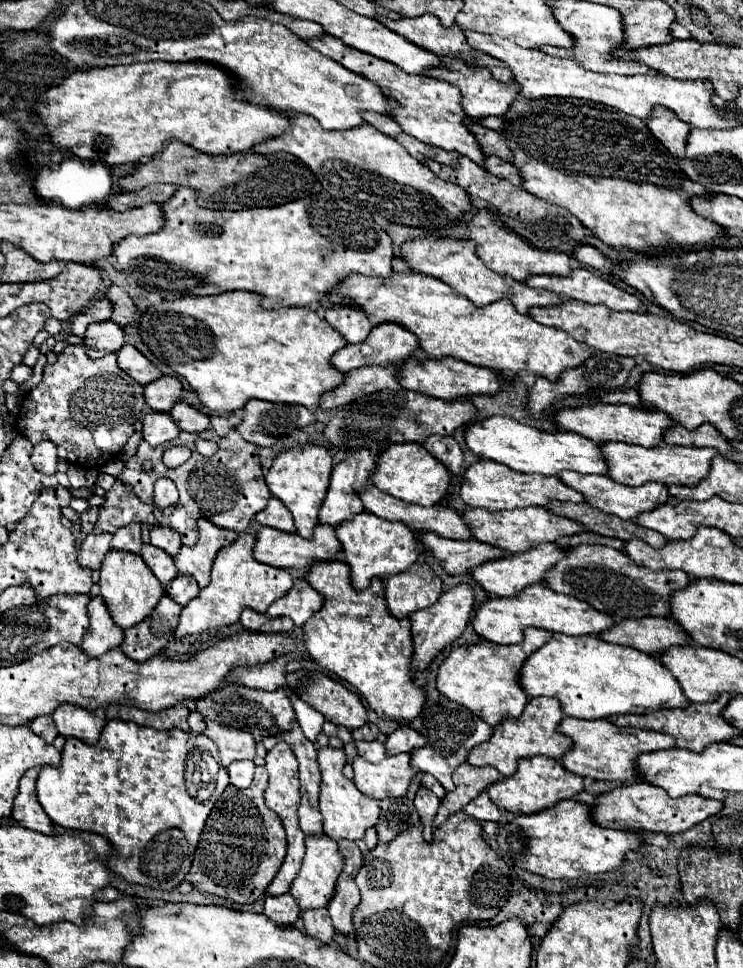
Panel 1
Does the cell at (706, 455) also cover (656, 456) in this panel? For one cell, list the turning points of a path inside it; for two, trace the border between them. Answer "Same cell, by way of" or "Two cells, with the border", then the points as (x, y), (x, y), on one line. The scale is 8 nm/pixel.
Same cell, by way of (688, 452)

